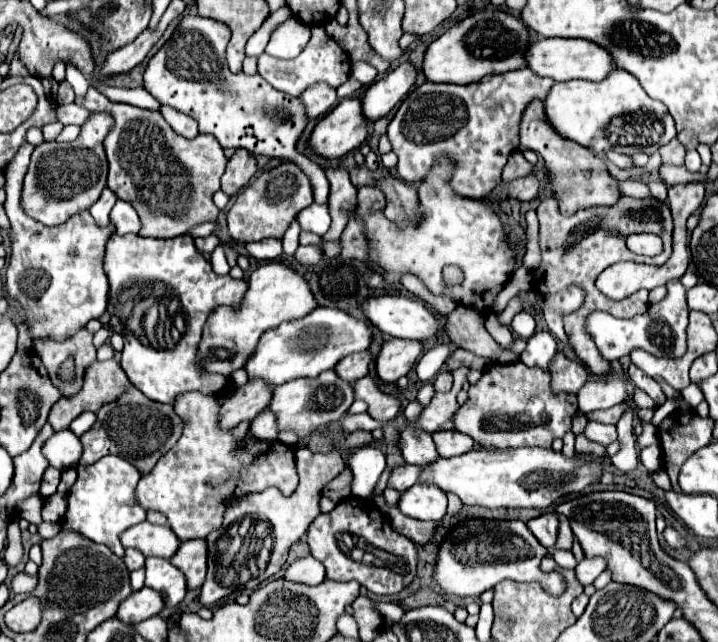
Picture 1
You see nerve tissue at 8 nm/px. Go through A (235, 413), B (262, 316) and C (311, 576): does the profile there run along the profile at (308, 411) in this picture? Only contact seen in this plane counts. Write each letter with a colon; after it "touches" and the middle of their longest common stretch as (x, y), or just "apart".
A: touches (271, 398)
B: apart
C: apart

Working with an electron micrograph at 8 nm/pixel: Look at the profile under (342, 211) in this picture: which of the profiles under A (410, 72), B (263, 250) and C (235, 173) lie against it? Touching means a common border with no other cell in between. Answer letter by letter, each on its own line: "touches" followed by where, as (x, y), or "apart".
A: apart
B: apart
C: apart

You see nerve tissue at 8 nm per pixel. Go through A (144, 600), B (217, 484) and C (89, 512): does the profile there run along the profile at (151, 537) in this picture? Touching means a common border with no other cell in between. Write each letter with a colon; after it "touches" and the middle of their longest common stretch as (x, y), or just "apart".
A: apart
B: touches (173, 532)
C: touches (127, 529)

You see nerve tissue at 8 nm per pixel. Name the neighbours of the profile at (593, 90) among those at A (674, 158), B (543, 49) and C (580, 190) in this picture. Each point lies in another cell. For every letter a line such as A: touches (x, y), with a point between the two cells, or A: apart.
A: touches (667, 143)
B: touches (588, 80)
C: touches (564, 138)

